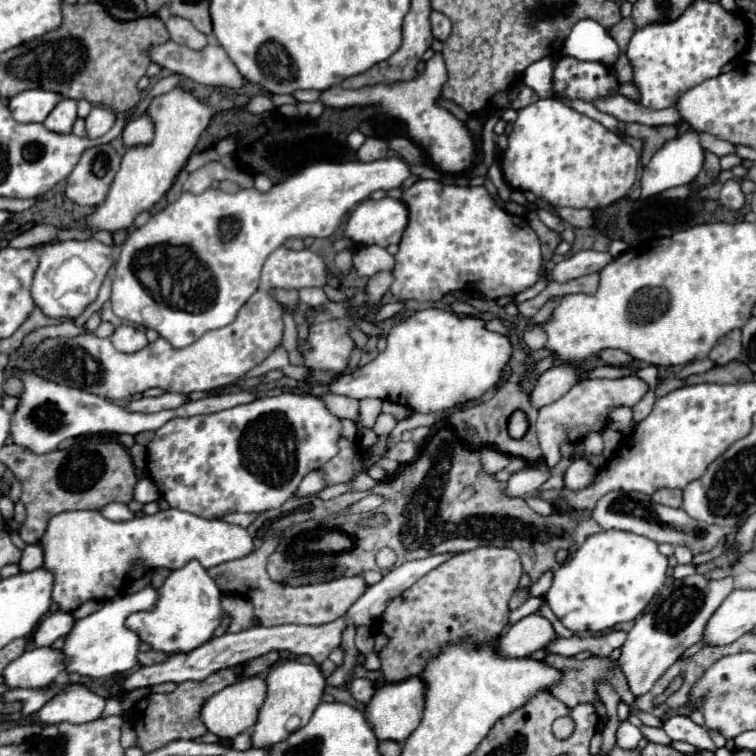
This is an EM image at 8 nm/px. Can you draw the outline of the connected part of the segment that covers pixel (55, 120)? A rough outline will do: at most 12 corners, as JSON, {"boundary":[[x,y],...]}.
{"boundary":[[61,100],[45,118],[51,132],[67,134],[77,120],[77,100]]}

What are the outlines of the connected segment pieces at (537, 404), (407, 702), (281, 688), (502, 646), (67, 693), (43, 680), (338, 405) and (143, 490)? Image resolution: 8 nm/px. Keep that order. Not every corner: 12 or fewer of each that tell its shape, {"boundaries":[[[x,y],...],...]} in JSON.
{"boundaries":[[[573,364],[549,368],[537,378],[529,402],[539,410],[577,382]],[[425,682],[379,686],[365,706],[377,740],[403,742],[419,726]],[[295,660],[273,666],[251,748],[287,740],[321,704],[325,676]],[[531,614],[495,642],[503,658],[525,658],[549,644],[549,620]],[[87,686],[65,690],[31,718],[83,724],[103,714],[105,698]],[[53,648],[23,652],[3,670],[9,688],[41,688],[65,672]],[[325,394],[335,416],[359,424],[359,400]],[[143,478],[135,486],[135,500],[141,504],[159,500],[155,482]]]}

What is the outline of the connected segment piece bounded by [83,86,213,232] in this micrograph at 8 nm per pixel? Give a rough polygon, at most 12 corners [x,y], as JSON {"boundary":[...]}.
{"boundary":[[155,96],[153,142],[125,150],[85,232],[129,230],[167,194],[213,112]]}

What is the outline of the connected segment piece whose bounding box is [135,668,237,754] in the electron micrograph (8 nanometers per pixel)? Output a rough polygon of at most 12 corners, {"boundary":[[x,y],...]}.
{"boundary":[[225,668],[149,694],[135,722],[145,754],[207,732],[203,702],[237,680]]}

